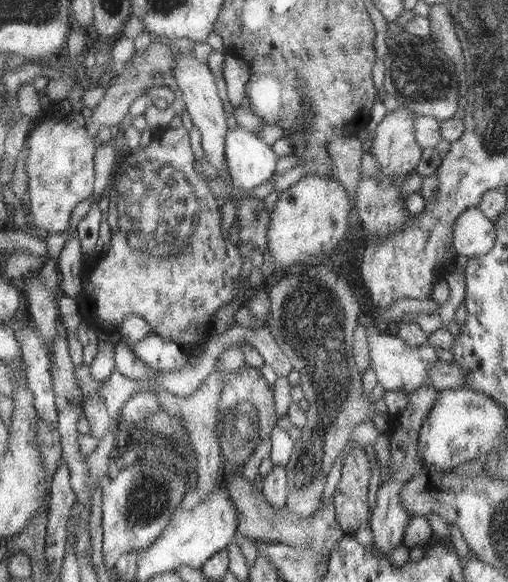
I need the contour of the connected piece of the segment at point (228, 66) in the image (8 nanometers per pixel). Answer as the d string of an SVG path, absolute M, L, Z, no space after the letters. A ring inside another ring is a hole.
M227 52L222 65L222 75L226 82L227 95L232 107L240 107L244 101L248 100L246 87L248 81L253 82L254 80L251 67L248 66L246 60Z

